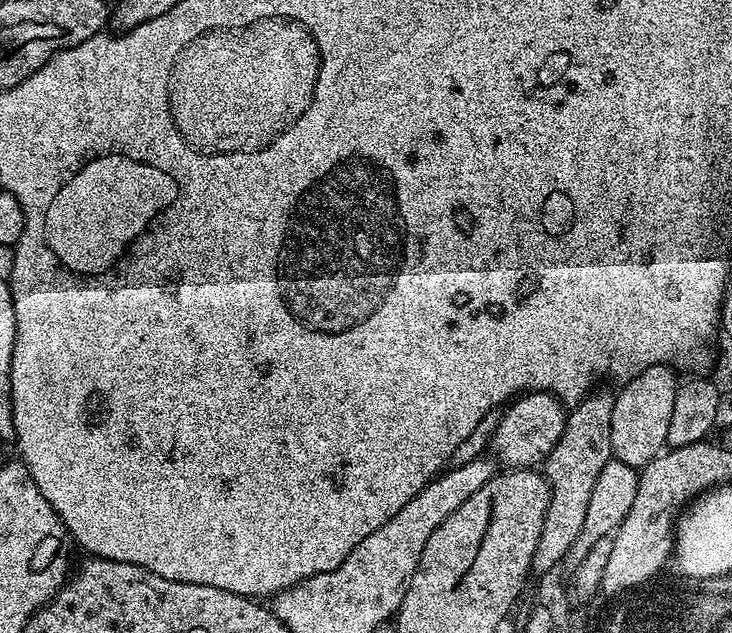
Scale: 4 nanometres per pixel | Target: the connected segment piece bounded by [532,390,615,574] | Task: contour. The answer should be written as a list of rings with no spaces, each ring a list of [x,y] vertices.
[[[593,391],[584,397],[567,413],[565,429],[554,450],[550,450],[542,471],[552,485],[550,490],[550,506],[542,522],[542,534],[538,538],[538,546],[532,555],[532,572],[551,573],[559,569],[563,556],[574,540],[579,536],[582,524],[586,519],[586,510],[598,474],[613,459],[610,444],[611,411],[614,410],[614,396],[610,392]]]

